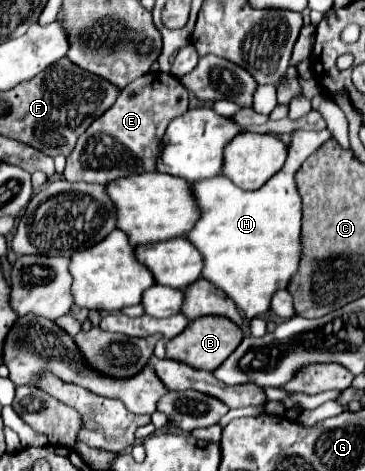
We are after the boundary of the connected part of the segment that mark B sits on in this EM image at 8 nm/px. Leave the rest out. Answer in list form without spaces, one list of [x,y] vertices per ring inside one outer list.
[[[203,315],[201,319],[193,319],[189,323],[189,327],[177,335],[177,339],[167,341],[167,357],[187,363],[195,369],[203,369],[203,371],[215,371],[241,343],[243,333],[241,327],[235,325],[231,319],[225,319],[221,315]]]

